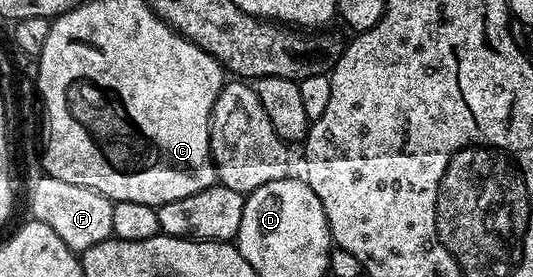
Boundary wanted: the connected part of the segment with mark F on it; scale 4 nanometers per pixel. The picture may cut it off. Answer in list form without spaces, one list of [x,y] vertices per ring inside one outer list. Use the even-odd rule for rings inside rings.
[[[43,174],[27,190],[27,206],[31,209],[30,217],[41,224],[49,224],[61,240],[70,250],[82,252],[93,248],[93,244],[101,244],[113,235],[113,208],[115,203],[110,198],[106,198],[101,192],[93,188],[81,188],[81,184],[69,184],[66,180],[53,180],[53,176]]]

